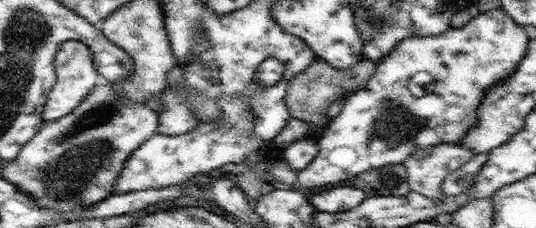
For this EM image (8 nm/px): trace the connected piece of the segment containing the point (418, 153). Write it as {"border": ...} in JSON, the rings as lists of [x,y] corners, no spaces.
{"border":[[[459,144],[433,146],[425,151],[416,149],[404,160],[408,184],[414,192],[430,199],[444,199],[442,183],[453,170],[464,166],[474,156],[471,150]]]}

